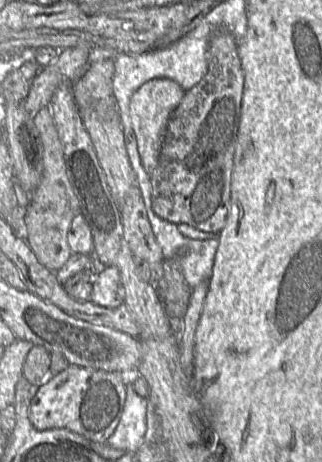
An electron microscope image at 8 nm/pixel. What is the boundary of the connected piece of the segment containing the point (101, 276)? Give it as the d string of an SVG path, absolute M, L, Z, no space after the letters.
M115 266L102 267L92 282L90 300L95 304L115 308L124 303L120 273Z

